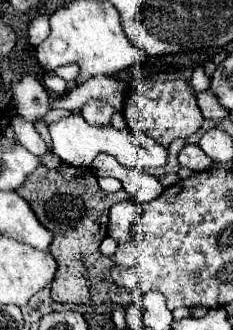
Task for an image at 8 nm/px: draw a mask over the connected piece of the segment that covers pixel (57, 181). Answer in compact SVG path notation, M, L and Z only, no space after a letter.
M62 165L60 169L38 167L16 193L20 193L28 201L28 191L30 205L34 207L36 217L46 229L54 233L50 253L58 261L58 271L50 285L52 299L58 303L76 305L100 305L108 301L116 305L130 305L130 291L120 289L106 279L112 261L104 257L98 247L106 237L110 207L120 201L134 201L132 195L126 189L120 189L116 193L104 193L98 187L98 181L90 169L76 169L68 165Z

